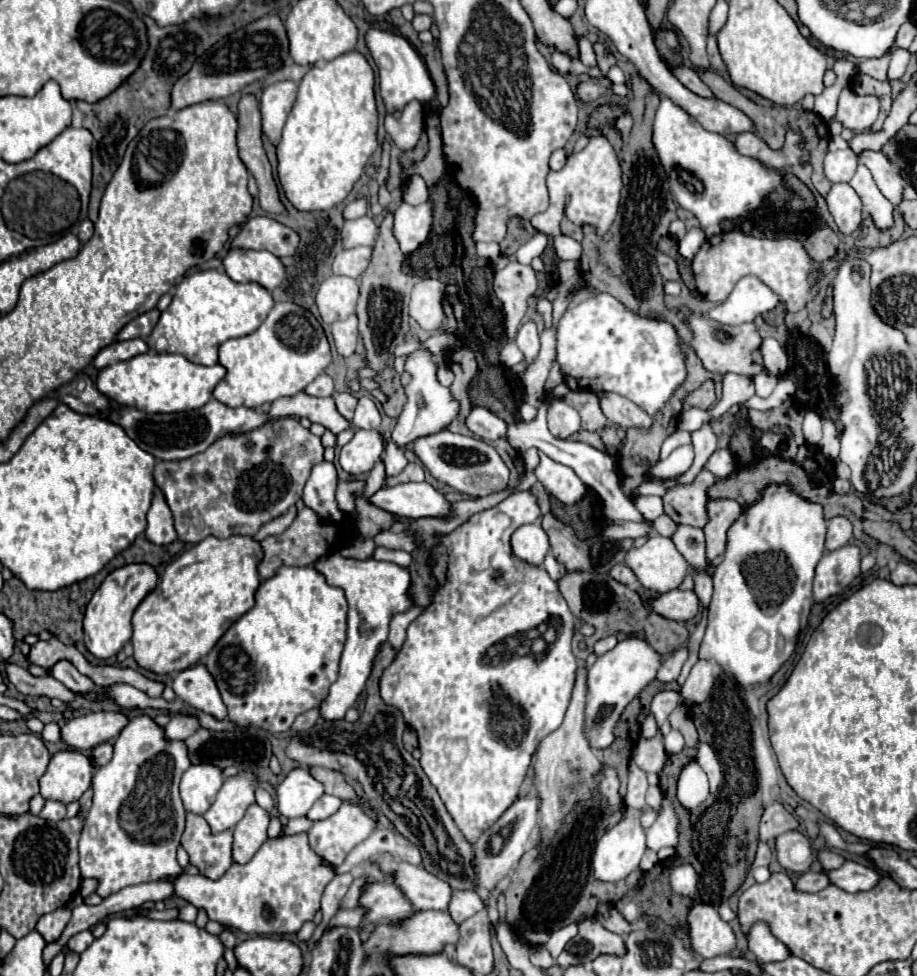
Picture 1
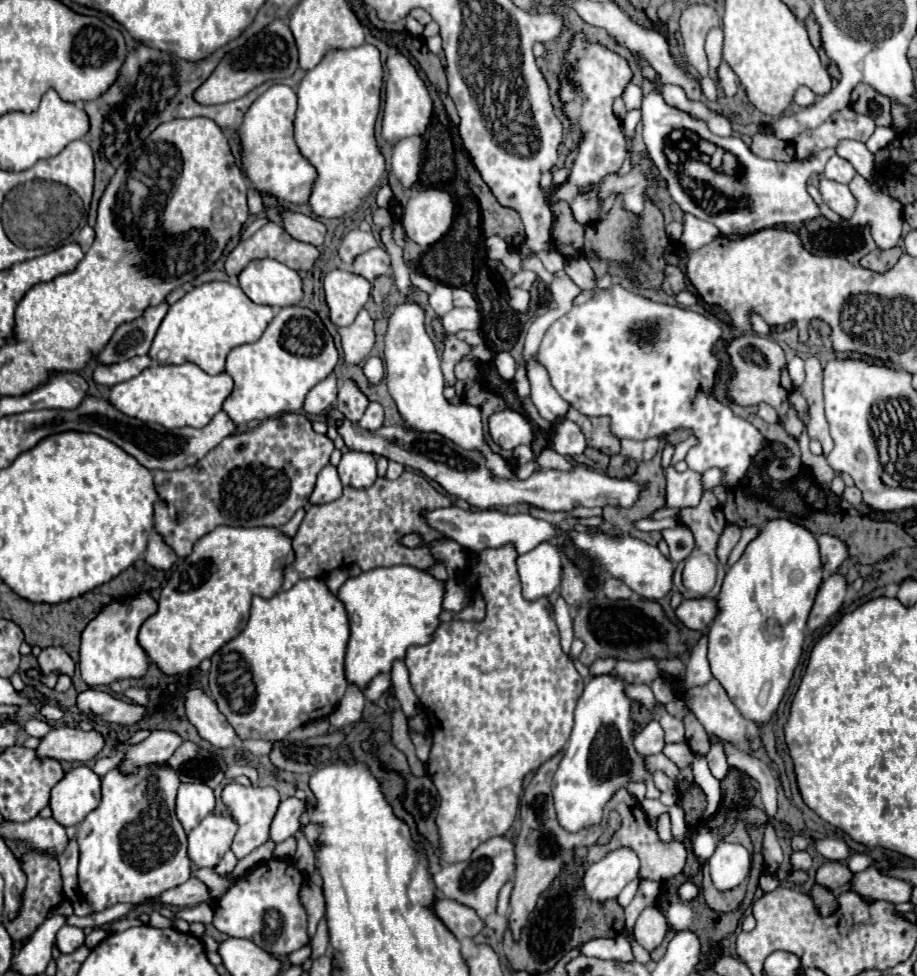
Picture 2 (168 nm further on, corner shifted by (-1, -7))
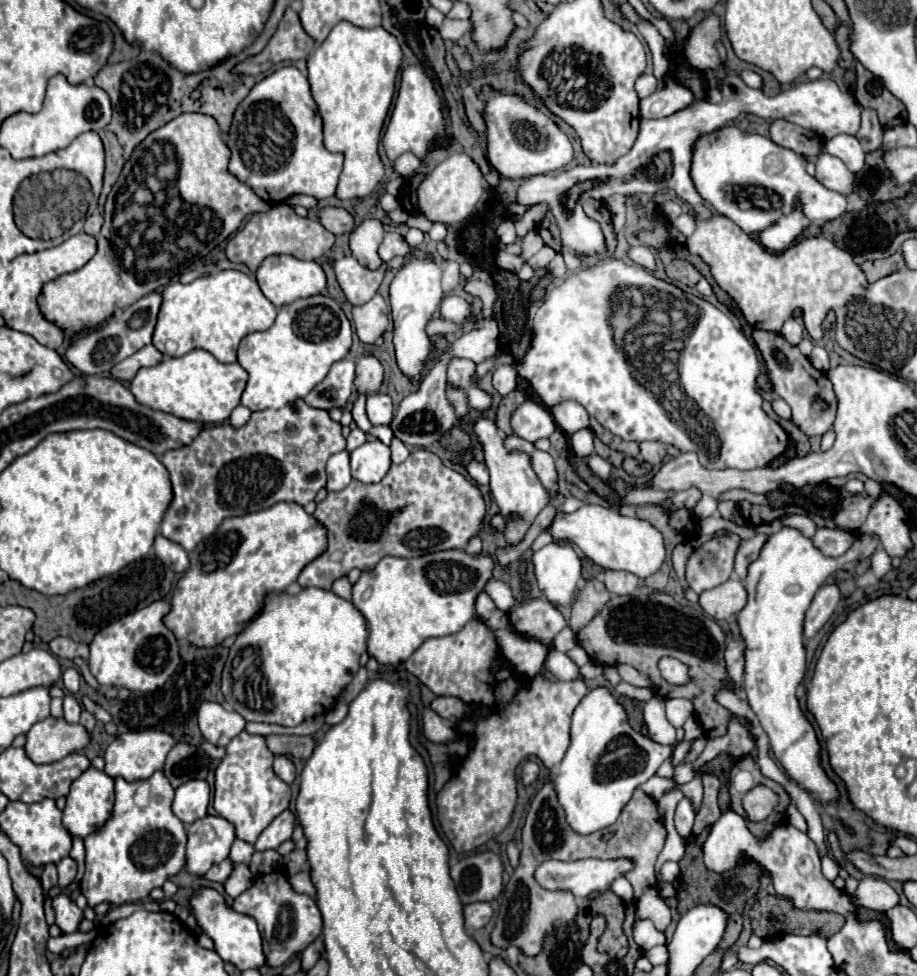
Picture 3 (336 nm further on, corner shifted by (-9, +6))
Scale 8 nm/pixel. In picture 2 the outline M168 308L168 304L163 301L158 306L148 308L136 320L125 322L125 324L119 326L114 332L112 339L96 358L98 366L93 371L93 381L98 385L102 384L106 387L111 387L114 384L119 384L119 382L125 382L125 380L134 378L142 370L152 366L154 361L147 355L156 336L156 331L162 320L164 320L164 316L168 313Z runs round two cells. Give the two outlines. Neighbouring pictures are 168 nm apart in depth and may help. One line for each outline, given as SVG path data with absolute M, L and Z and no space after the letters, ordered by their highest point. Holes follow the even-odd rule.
M163 301L158 306L148 308L136 320L119 326L112 339L98 354L97 361L112 364L133 356L148 355L156 331L168 313L168 308L168 304Z
M133 356L132 358L112 364L99 363L93 371L93 381L98 385L106 387L114 386L119 382L125 382L140 374L142 370L152 366L154 363L150 356Z

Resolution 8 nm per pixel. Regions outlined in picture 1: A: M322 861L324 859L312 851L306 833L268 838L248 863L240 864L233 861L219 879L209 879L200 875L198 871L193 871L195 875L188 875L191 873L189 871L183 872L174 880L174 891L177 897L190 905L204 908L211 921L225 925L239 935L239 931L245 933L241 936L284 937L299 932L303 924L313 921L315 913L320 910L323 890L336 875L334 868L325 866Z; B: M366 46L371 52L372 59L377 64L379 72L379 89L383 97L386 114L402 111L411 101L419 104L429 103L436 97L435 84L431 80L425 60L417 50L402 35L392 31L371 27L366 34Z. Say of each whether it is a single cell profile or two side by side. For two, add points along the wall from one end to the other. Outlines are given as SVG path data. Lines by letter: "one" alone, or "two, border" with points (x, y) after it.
A: one
B: one

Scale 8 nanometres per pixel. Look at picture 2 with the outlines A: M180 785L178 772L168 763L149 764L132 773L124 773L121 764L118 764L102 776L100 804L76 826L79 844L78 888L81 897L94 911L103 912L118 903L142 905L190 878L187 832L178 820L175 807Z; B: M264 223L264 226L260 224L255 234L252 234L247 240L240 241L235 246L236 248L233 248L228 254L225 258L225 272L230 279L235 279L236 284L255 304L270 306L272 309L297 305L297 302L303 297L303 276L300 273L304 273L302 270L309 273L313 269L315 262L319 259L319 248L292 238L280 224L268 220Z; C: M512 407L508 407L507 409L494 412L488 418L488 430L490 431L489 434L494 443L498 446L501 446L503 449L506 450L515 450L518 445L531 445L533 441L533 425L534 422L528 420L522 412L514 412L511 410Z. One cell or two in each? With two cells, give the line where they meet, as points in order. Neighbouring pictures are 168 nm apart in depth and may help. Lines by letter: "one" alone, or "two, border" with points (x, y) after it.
A: one
B: two, border (300, 272), (281, 261), (270, 257), (263, 257), (252, 259), (237, 274), (235, 279)
C: one

